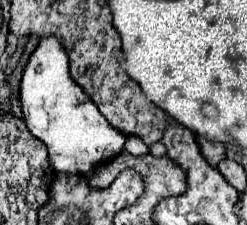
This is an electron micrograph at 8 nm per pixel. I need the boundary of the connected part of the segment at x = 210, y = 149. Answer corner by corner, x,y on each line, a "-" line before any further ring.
201,138
201,140
199,140
199,146
201,146
203,158
205,158
211,166
219,164
219,160
225,158
225,146
223,146
221,142
211,142
211,140
207,140
207,138

